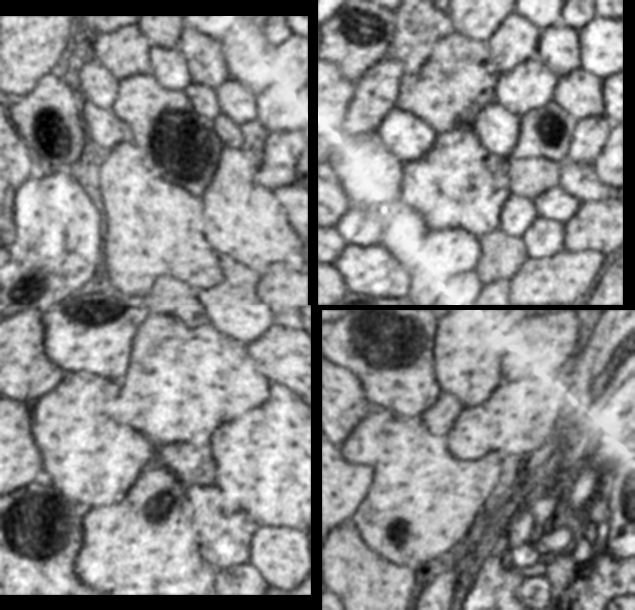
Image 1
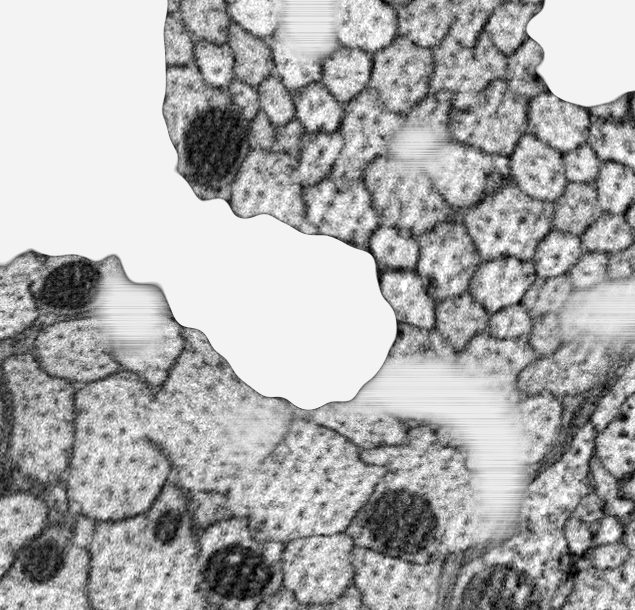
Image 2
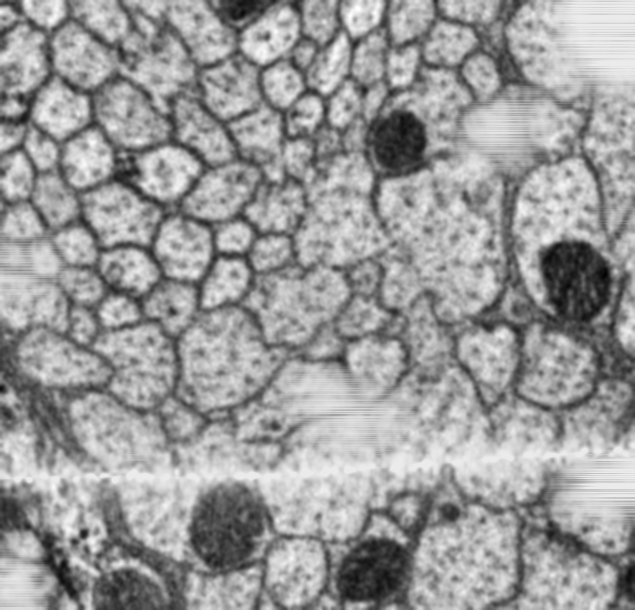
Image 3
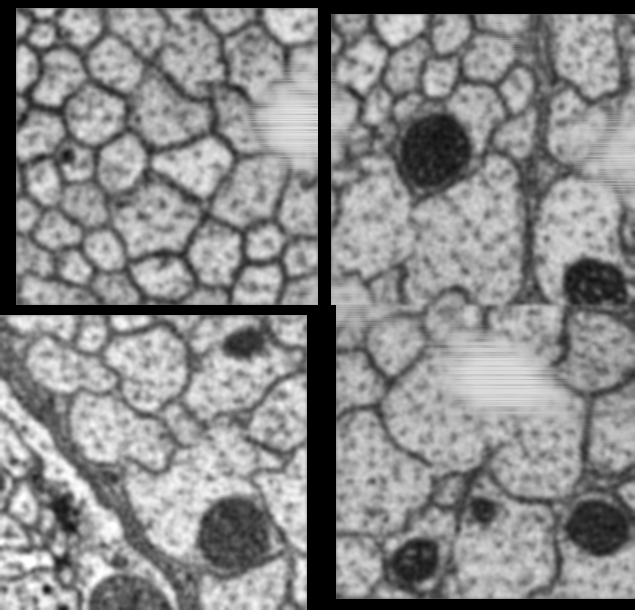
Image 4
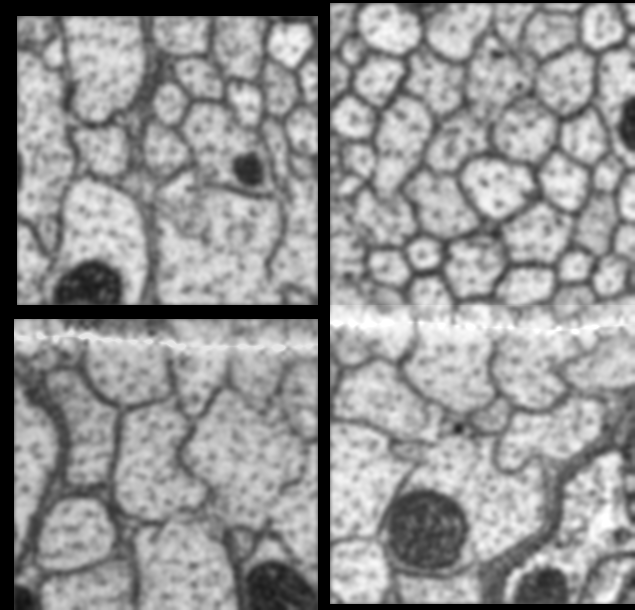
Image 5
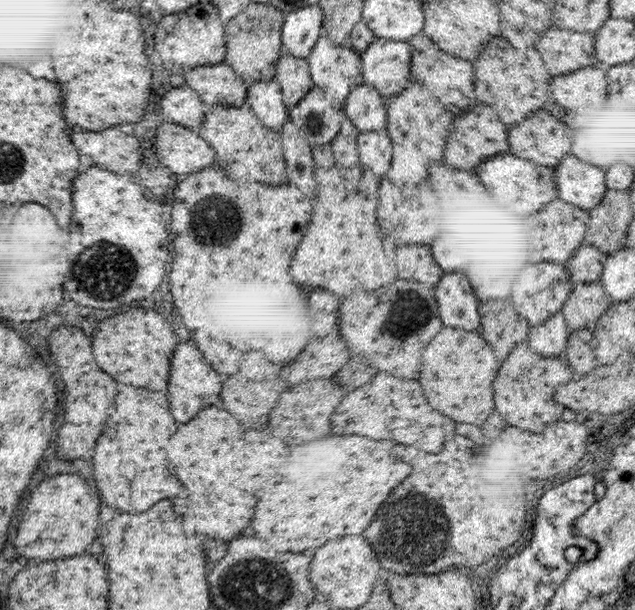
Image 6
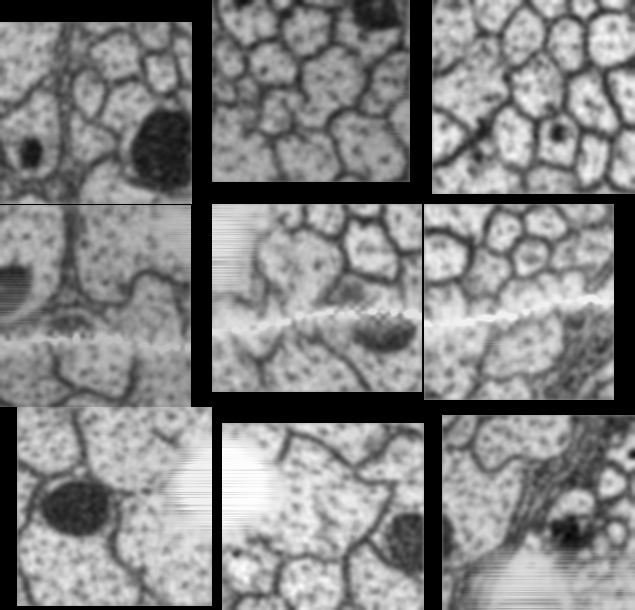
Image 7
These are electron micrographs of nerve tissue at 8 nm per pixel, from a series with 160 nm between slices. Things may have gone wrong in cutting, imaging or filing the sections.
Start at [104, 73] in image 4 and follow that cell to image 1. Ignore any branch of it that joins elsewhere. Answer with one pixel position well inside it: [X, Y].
[516, 41]

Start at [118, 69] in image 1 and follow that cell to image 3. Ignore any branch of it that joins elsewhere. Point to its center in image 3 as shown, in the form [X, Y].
[447, 42]

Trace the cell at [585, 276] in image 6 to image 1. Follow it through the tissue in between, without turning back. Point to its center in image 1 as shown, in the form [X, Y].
[519, 213]

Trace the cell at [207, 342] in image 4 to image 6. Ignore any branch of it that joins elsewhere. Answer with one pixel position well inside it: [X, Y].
[459, 374]

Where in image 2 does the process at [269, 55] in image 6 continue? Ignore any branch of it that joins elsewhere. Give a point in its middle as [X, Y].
[204, 14]

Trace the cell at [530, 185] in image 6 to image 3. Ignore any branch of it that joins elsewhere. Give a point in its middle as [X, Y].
[161, 174]

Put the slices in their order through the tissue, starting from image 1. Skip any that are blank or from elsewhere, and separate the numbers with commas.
1, 7, 4, 2, 3, 5, 6

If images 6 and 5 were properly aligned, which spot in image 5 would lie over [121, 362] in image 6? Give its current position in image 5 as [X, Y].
[134, 381]

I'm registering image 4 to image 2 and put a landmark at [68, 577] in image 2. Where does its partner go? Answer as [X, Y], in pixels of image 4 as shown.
[570, 547]

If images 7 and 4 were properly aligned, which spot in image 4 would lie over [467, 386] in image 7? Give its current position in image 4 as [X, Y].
[144, 394]

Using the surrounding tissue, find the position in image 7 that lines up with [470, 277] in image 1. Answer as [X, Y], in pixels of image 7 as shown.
[444, 281]

